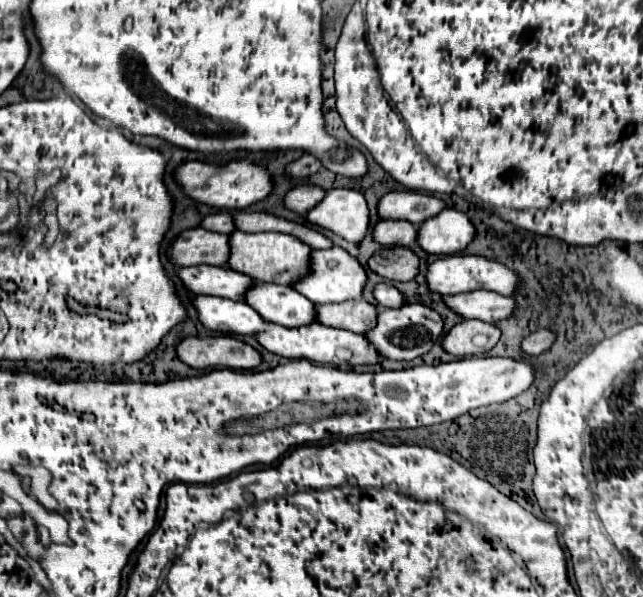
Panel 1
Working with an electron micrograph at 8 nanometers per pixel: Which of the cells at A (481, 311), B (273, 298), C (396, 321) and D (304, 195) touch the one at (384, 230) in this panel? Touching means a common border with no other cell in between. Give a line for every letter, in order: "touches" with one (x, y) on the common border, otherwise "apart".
A: apart
B: apart
C: apart
D: apart

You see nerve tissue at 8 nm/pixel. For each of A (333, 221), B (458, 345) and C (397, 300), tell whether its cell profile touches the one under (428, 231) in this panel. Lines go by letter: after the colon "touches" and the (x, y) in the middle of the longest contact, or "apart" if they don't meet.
A: apart
B: apart
C: apart

